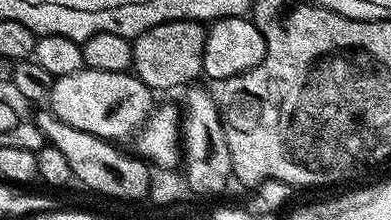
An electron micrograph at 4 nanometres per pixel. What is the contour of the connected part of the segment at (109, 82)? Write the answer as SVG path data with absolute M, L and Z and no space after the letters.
M83 68L77 74L55 77L49 97L49 110L61 118L61 122L77 126L77 130L85 130L103 140L123 142L126 136L127 139L134 137L151 115L151 96L152 89L147 88L145 82L138 80L130 71L110 72Z

